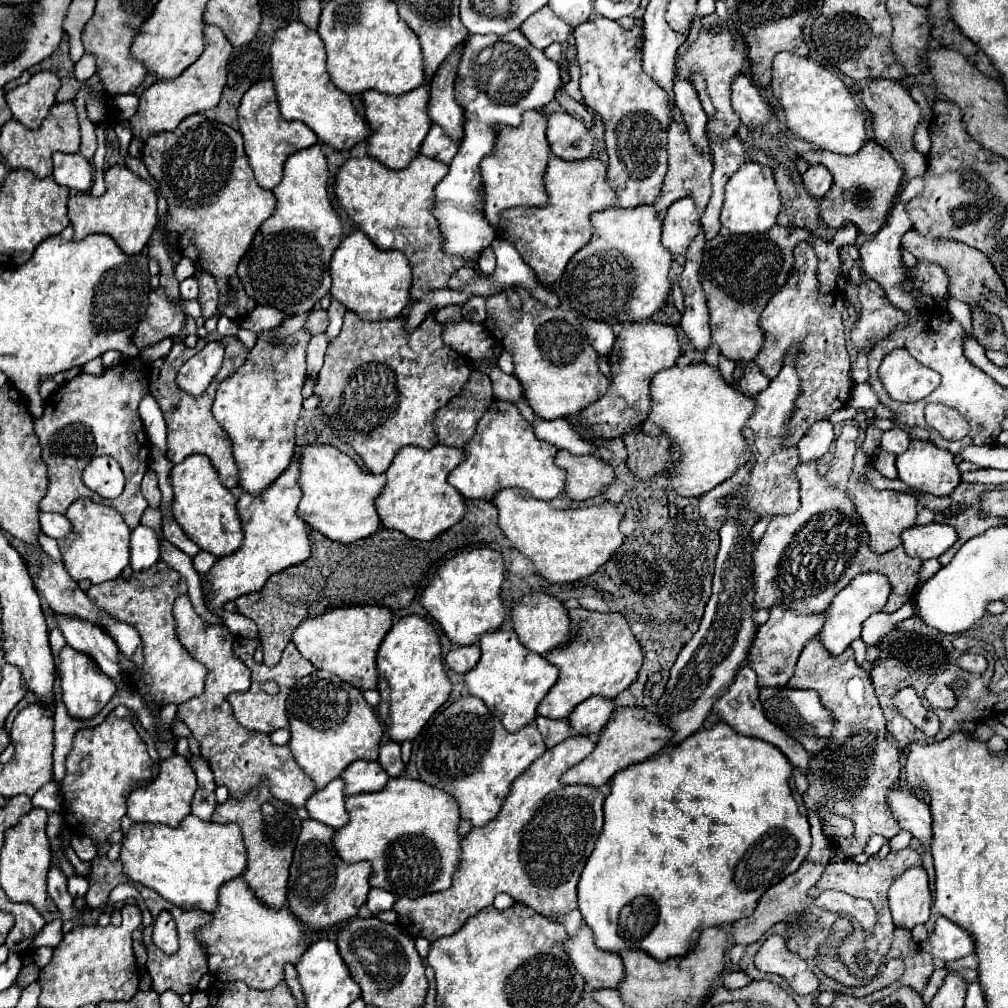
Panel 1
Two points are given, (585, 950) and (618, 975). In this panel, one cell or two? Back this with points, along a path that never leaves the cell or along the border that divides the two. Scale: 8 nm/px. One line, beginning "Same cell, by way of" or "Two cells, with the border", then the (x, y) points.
Same cell, by way of (594, 972)

